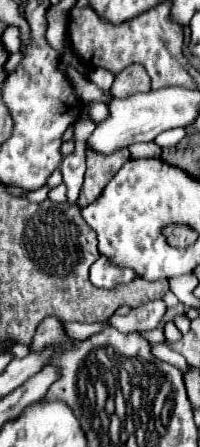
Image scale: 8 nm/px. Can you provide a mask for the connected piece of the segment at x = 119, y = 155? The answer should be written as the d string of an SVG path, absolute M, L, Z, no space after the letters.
M128 148L118 150L116 154L110 156L102 156L98 152L88 152L86 154L86 176L84 176L84 186L80 190L78 196L78 206L84 208L90 202L94 202L100 192L104 190L104 186L108 184L108 180L114 178L114 168L116 172L120 170L120 166L130 158Z

